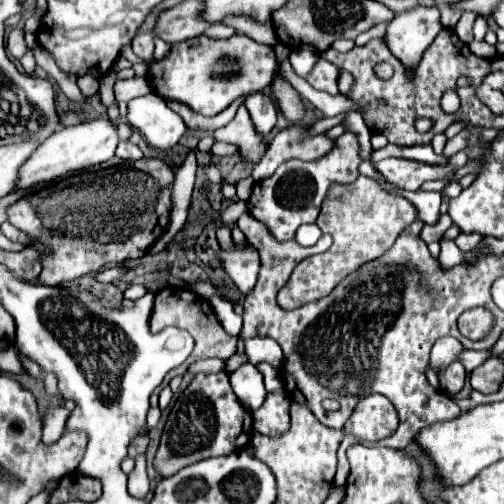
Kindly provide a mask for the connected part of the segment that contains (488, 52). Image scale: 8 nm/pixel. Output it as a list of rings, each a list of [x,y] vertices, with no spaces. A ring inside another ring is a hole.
[[[474,40],[474,42],[468,44],[468,48],[470,48],[472,54],[476,54],[476,56],[480,56],[480,58],[494,58],[494,56],[496,56],[496,48],[490,46],[490,44],[486,44],[484,40],[482,40],[482,42]]]

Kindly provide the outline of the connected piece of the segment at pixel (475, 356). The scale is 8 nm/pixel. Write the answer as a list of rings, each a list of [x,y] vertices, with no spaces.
[[[464,350],[458,360],[464,364],[464,368],[466,368],[468,372],[472,372],[476,366],[484,364],[490,356],[492,356],[490,350],[480,350],[480,352],[476,352],[476,350]]]

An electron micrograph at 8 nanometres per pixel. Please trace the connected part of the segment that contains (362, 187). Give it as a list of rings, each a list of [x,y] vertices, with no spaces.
[[[358,176],[350,184],[330,186],[316,224],[322,232],[334,238],[334,244],[328,248],[328,252],[312,256],[296,266],[288,284],[278,292],[278,304],[284,310],[294,310],[328,296],[348,274],[372,260],[378,260],[406,228],[404,198],[384,192],[378,182],[368,176]]]

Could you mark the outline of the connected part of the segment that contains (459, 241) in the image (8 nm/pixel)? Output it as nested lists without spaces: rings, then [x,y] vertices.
[[[458,234],[456,238],[456,246],[462,250],[462,252],[470,252],[476,248],[476,244],[482,240],[482,236],[476,236],[476,234]]]

